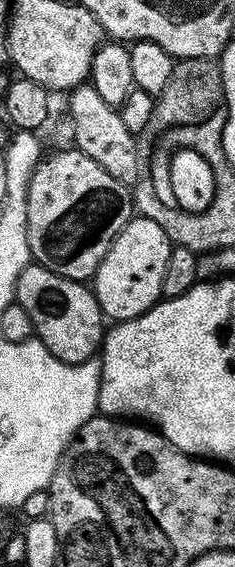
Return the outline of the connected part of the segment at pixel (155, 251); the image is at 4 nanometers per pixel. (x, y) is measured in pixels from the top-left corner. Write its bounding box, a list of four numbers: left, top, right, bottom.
[93,215,172,321]

